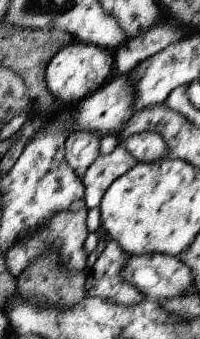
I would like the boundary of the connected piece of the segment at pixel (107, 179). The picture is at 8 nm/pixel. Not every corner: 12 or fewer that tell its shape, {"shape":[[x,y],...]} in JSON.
{"shape":[[121,143],[100,155],[82,178],[85,208],[138,161]]}

